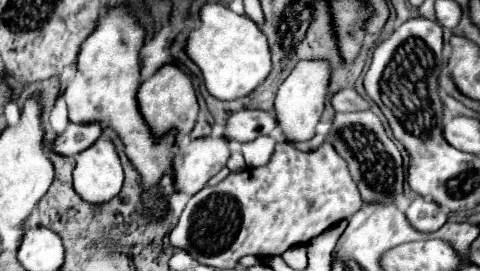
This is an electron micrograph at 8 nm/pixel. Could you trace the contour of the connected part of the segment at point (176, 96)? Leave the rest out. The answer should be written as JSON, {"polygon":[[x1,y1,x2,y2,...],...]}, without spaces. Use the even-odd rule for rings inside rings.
{"polygon":[[164,64,148,80,144,80,144,84,138,90,138,104,142,116,148,120,150,128,154,128,154,132,168,132,168,128,178,128,180,132,178,140,180,136,192,130,198,116,198,102,196,102,192,78,176,64]]}

